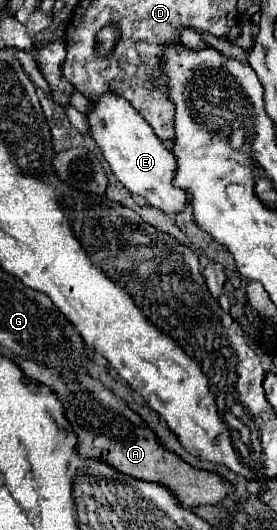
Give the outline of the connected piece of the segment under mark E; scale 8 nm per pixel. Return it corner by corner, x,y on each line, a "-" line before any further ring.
106,93
100,101
90,103
88,113
90,135
96,139
106,161
110,163
118,181
134,195
142,195
148,205
160,209
166,215
182,213
188,203
188,191
172,183
176,175
176,159
170,149
152,133
152,127
124,101
114,93

